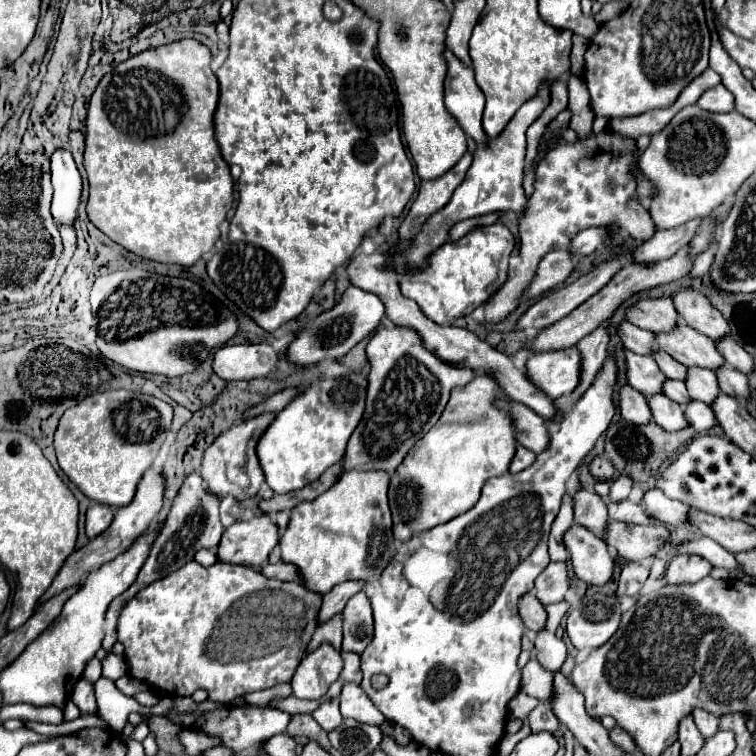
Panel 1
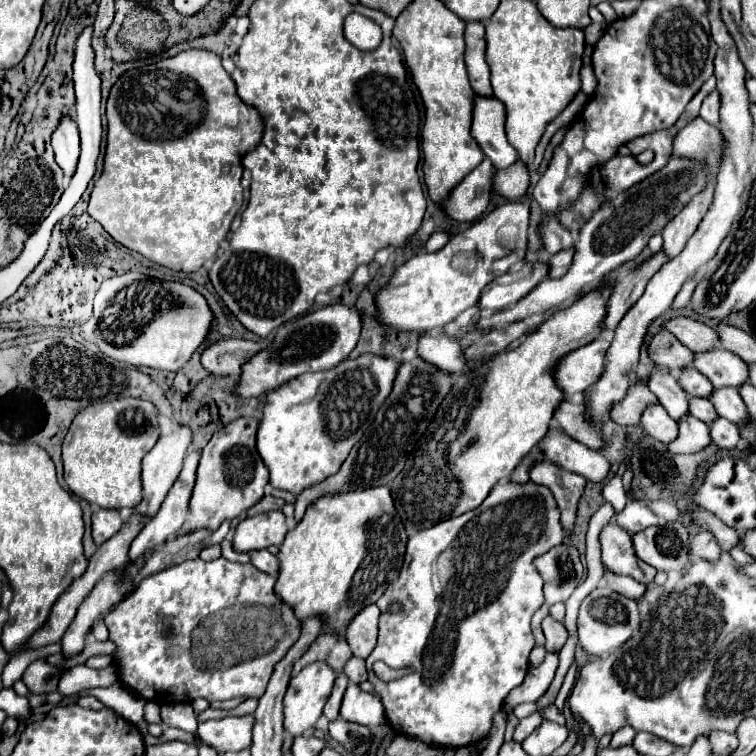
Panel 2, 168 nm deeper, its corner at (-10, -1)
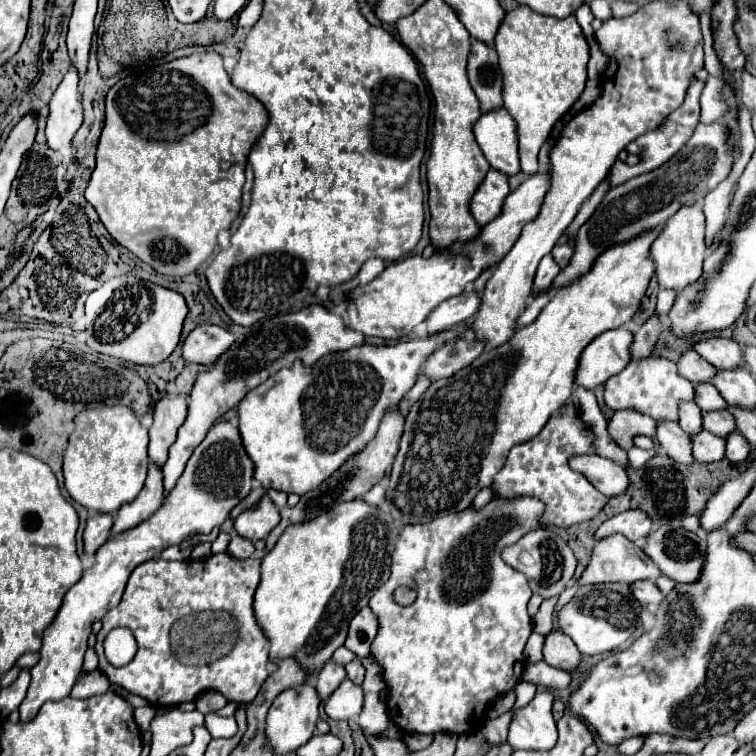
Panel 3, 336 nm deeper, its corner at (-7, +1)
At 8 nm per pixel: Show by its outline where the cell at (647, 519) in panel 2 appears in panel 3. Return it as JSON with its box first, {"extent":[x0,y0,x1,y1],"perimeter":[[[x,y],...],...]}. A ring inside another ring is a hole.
{"extent":[594,510,652,542],"perimeter":[[[626,510],[626,512],[620,512],[620,514],[612,516],[610,520],[606,520],[596,530],[594,538],[598,540],[598,538],[604,538],[608,534],[620,532],[632,542],[642,542],[648,536],[650,528],[652,528],[652,520],[648,518],[648,514],[644,514],[642,510]]]}

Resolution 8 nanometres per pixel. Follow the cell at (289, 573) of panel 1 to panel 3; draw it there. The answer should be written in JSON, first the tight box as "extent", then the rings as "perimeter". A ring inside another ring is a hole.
{"extent":[228,532,256,558],"perimeter":[[[230,532],[230,534],[232,534],[232,540],[230,540],[230,546],[228,546],[228,554],[236,556],[236,558],[250,558],[250,556],[254,556],[256,548],[254,548],[254,544],[250,540],[238,536],[236,532]]]}

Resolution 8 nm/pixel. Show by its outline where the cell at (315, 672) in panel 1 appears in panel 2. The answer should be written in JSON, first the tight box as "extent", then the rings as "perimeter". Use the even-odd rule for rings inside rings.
{"extent":[283,664,337,738],"perimeter":[[[309,664],[299,672],[283,698],[283,728],[293,738],[307,734],[315,728],[317,718],[323,714],[331,684],[337,672],[331,672],[327,664]]]}

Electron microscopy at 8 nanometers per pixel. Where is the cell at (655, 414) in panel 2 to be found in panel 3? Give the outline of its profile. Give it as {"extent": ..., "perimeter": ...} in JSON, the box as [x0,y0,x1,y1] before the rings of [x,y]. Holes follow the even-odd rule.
{"extent":[656,422,694,464],"perimeter":[[[656,422],[656,440],[672,460],[680,464],[694,462],[690,438],[676,422]]]}

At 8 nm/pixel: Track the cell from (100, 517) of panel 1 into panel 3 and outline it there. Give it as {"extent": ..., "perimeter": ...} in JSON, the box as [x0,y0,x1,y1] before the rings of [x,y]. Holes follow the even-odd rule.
{"extent":[84,514,112,554],"perimeter":[[[94,514],[88,518],[88,526],[84,530],[84,552],[94,554],[110,536],[112,514]]]}

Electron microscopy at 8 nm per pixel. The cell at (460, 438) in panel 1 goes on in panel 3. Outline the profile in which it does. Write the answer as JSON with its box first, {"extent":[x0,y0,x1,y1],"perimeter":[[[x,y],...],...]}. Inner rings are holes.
{"extent":[386,230,660,524],"perimeter":[[[650,230],[626,244],[612,246],[594,262],[594,268],[584,274],[578,282],[560,288],[554,298],[544,306],[536,322],[518,330],[506,344],[488,348],[476,362],[456,372],[452,378],[436,380],[418,402],[412,404],[404,436],[400,440],[400,450],[390,472],[390,484],[386,500],[392,504],[394,516],[402,524],[414,522],[432,522],[438,516],[460,512],[472,506],[472,498],[478,490],[492,484],[492,478],[504,466],[508,450],[520,442],[528,442],[540,434],[548,418],[570,398],[574,372],[582,350],[602,332],[620,328],[640,306],[640,300],[648,288],[648,282],[654,274],[654,262],[650,258],[650,246],[656,240],[660,230]]]}

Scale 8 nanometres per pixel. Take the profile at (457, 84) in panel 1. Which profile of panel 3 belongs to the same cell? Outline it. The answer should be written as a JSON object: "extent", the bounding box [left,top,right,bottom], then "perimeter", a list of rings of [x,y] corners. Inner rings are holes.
{"extent":[474,108,520,176],"perimeter":[[[506,108],[482,114],[474,124],[474,136],[494,170],[508,176],[520,172],[516,124]]]}

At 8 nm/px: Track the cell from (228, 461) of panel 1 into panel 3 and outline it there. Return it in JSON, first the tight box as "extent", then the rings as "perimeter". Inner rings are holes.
{"extent":[20,420,254,722],"perimeter":[[[228,420],[216,422],[190,456],[184,474],[180,476],[160,510],[156,510],[156,514],[152,514],[146,522],[128,530],[126,534],[110,538],[96,552],[96,564],[90,570],[84,570],[84,578],[66,594],[56,620],[44,630],[40,662],[30,670],[32,682],[24,702],[20,704],[22,722],[32,720],[44,702],[62,700],[70,694],[72,686],[78,680],[78,672],[82,670],[92,624],[96,620],[102,620],[102,616],[108,614],[108,610],[112,610],[116,602],[120,602],[124,586],[128,582],[128,574],[132,574],[132,570],[142,562],[156,558],[164,548],[180,544],[184,538],[190,538],[194,534],[210,534],[214,526],[222,526],[232,508],[250,494],[252,480],[254,466],[240,442],[238,426]]]}

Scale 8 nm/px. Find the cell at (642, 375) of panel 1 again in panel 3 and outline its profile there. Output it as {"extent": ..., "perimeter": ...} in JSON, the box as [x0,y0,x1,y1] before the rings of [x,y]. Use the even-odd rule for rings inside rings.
{"extent":[678,402,702,434],"perimeter":[[[680,402],[678,424],[686,434],[694,434],[702,430],[702,416],[700,416],[700,408],[696,406],[696,402]]]}

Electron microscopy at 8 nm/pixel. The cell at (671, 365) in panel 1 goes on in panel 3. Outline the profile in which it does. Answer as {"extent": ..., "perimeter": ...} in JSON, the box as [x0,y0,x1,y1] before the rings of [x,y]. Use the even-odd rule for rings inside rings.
{"extent":[694,382,728,410],"perimeter":[[[704,382],[704,386],[696,386],[694,402],[700,406],[700,410],[726,410],[728,406],[710,382]]]}

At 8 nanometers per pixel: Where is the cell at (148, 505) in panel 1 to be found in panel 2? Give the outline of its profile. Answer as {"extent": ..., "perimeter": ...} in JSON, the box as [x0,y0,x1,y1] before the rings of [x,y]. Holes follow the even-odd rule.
{"extent":[135,426,193,516],"perimeter":[[[181,426],[177,432],[171,434],[161,434],[157,444],[151,448],[151,452],[145,454],[143,458],[143,500],[141,504],[135,508],[137,512],[143,512],[145,516],[155,516],[161,502],[165,500],[171,484],[177,480],[181,468],[183,468],[183,456],[187,454],[187,448],[191,446],[193,440],[193,432],[189,426]]]}

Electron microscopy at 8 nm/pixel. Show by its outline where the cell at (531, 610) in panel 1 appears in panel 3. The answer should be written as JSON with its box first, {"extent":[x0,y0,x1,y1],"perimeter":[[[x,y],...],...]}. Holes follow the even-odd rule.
{"extent":[544,630,580,672],"perimeter":[[[554,630],[544,640],[544,662],[548,662],[554,668],[570,672],[578,666],[580,652],[568,636]]]}

